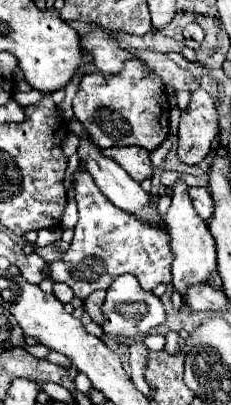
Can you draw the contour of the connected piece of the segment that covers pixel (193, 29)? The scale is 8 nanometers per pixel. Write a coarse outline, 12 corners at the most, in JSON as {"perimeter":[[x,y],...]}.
{"perimeter":[[197,22],[189,23],[183,37],[201,42],[203,28]]}

